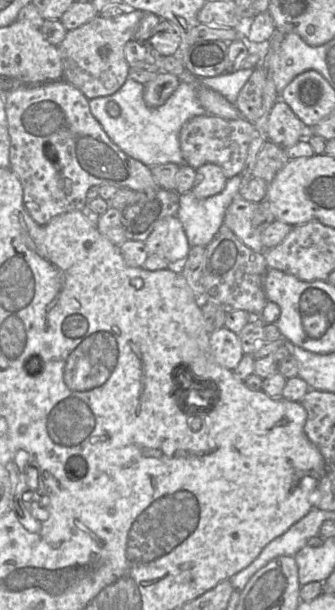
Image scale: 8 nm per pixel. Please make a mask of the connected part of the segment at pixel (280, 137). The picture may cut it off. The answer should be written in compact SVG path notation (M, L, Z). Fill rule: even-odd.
M278 99L267 120L267 140L283 147L290 148L297 144L303 137L305 124L297 117L289 105Z

